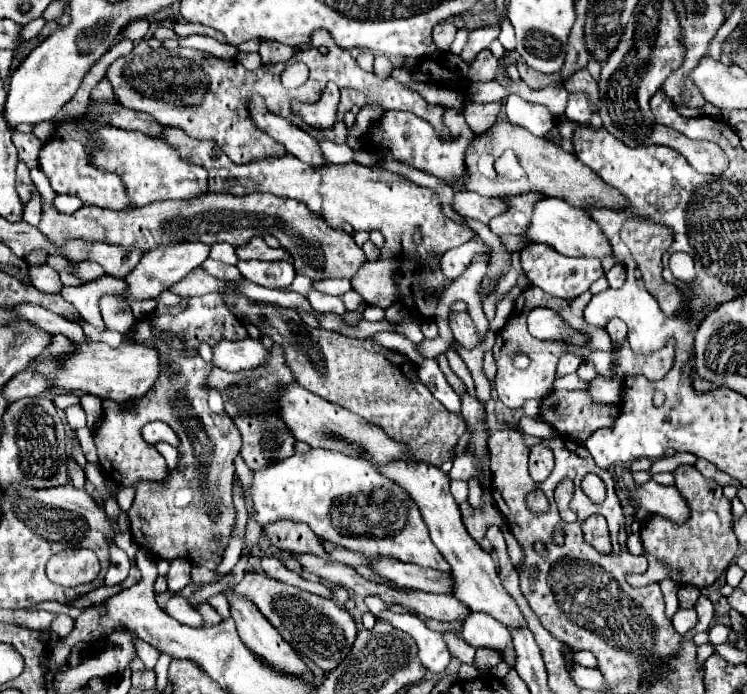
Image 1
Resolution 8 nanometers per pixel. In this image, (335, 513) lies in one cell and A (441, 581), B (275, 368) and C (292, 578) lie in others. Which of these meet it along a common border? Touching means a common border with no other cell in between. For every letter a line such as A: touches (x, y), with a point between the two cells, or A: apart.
A: touches (411, 562)
B: touches (274, 461)
C: apart

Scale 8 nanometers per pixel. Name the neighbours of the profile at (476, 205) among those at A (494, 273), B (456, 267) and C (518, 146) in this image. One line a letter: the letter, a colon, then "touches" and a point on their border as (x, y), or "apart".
A: touches (476, 220)
B: apart
C: touches (482, 195)

